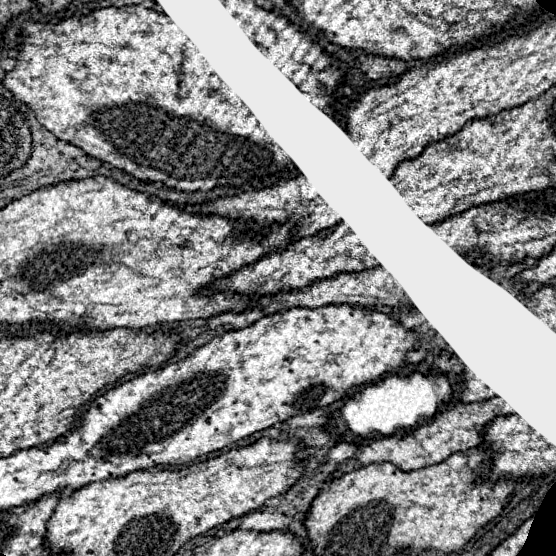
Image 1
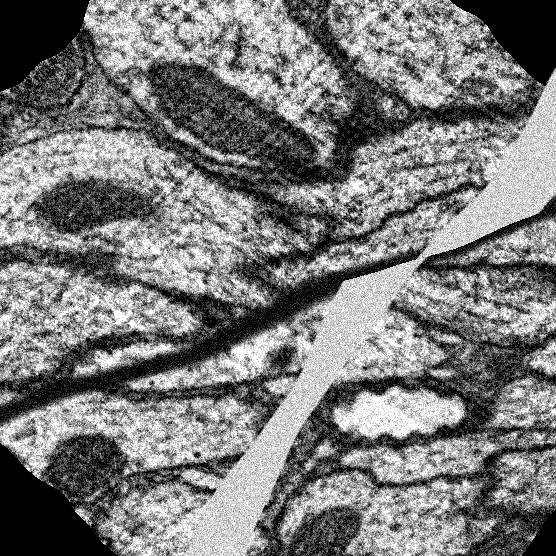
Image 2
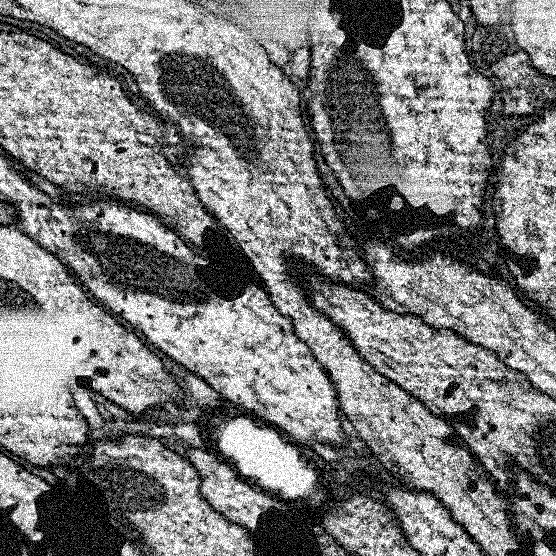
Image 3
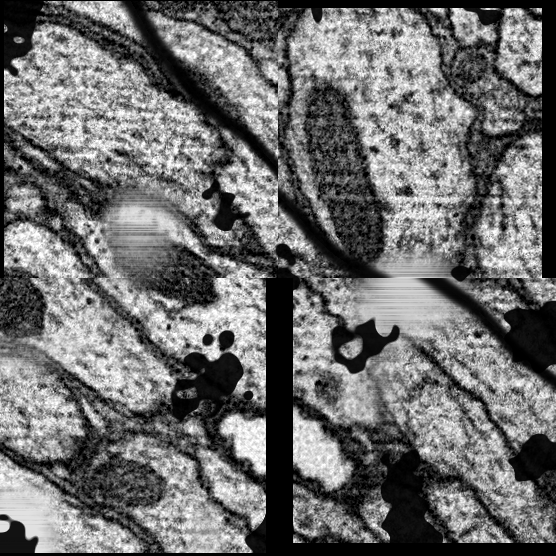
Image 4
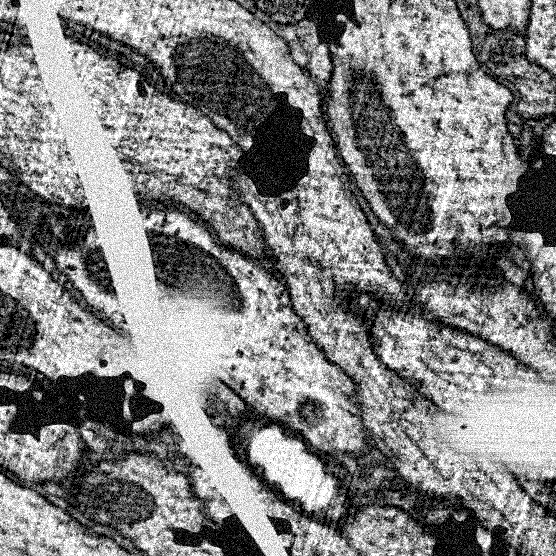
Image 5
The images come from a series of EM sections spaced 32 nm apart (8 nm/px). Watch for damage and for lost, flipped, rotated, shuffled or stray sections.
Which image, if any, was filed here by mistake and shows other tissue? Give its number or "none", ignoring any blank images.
none

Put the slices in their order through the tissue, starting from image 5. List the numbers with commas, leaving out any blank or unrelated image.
5, 4, 3, 2, 1

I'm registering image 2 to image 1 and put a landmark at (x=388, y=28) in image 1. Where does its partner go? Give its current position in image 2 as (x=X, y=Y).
(x=402, y=67)

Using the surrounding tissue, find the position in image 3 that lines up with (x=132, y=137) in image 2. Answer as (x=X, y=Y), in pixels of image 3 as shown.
(x=282, y=81)

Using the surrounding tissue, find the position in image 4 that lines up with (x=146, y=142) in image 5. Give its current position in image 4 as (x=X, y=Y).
(x=143, y=137)

